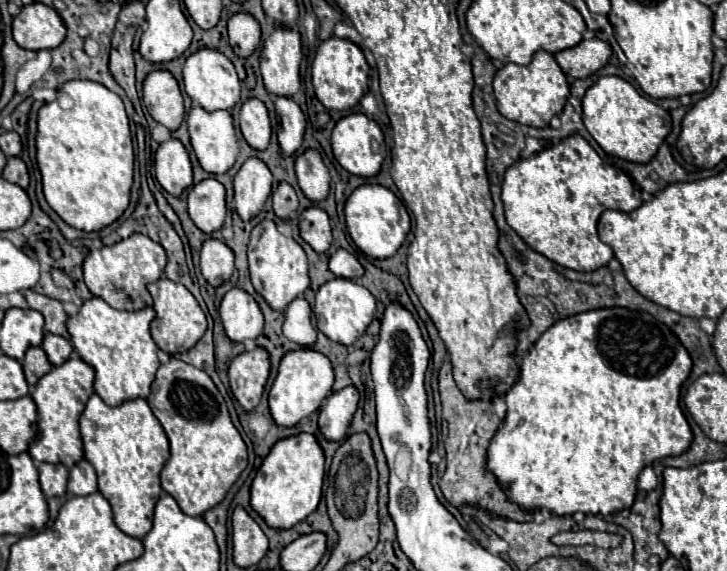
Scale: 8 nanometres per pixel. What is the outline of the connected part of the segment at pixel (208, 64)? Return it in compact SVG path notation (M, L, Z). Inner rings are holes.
M202 48L194 52L186 60L182 74L184 74L184 90L190 96L192 104L204 108L206 112L232 110L240 102L240 80L236 76L232 62L222 52L216 52L210 48Z

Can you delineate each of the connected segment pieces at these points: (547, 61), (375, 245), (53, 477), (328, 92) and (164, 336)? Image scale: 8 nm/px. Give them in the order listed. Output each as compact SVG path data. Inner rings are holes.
M542 50L534 54L534 58L528 66L506 64L504 68L500 68L494 76L492 86L494 86L498 112L508 120L514 120L514 122L520 122L526 126L534 126L534 128L548 126L550 118L562 112L566 98L570 94L568 80L564 76L564 72L560 70L558 62L554 60L552 54L542 52Z
M364 184L356 188L350 198L346 200L346 226L348 234L354 240L354 244L370 258L386 260L396 254L396 250L406 240L406 234L410 230L410 216L404 208L404 204L384 186L378 184Z
M40 464L40 488L46 498L64 496L68 484L68 470L62 464Z
M340 38L324 40L318 50L316 58L312 62L312 84L316 98L328 108L328 110L350 110L354 108L360 98L368 92L368 62L362 54L362 50L350 42Z
M164 276L158 282L152 282L148 286L148 292L154 300L152 306L156 310L156 318L150 324L150 332L156 346L168 354L180 354L190 350L206 332L206 316L198 306L196 298L182 284L176 284Z

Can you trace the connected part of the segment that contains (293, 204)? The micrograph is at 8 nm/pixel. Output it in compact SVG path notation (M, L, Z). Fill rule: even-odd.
M282 182L276 192L272 194L272 204L274 204L274 214L282 220L288 220L290 214L298 208L298 198L296 198L296 192L290 184Z

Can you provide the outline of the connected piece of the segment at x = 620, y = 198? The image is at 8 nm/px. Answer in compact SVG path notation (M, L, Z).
M572 134L530 158L522 158L514 162L514 166L510 166L504 174L502 202L504 202L506 222L532 250L538 250L538 254L550 258L560 266L566 266L578 272L592 272L596 268L606 266L614 256L610 246L606 246L598 238L596 224L600 214L608 208L632 212L642 204L642 198L640 198L640 188L624 172L606 164L580 134Z

